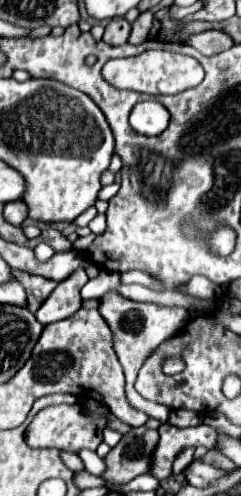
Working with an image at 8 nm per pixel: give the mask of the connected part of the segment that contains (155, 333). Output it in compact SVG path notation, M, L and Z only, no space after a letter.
M110 292L102 298L100 302L100 314L104 320L108 320L108 326L112 328L114 334L114 348L120 358L120 364L124 366L126 379L125 393L131 406L146 412L151 418L168 421L170 410L166 406L158 403L150 403L138 395L134 389L134 384L138 375L138 370L142 364L154 354L154 350L168 338L176 328L180 328L186 322L186 310L184 308L172 308L172 306L160 306L154 302L134 302L128 300L116 292Z

